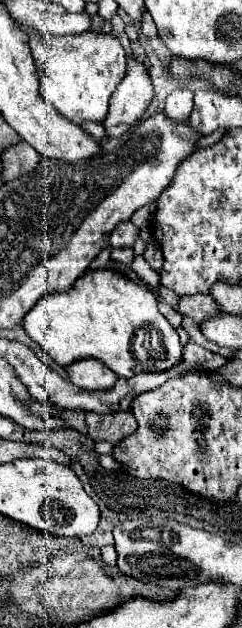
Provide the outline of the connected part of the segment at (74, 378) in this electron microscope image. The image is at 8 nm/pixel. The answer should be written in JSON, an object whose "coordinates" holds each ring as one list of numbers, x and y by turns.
{"coordinates":[[94,358,78,360,66,366,66,372,68,380,82,390,108,390,118,380,118,376,112,370,108,370,108,366,104,366]]}

